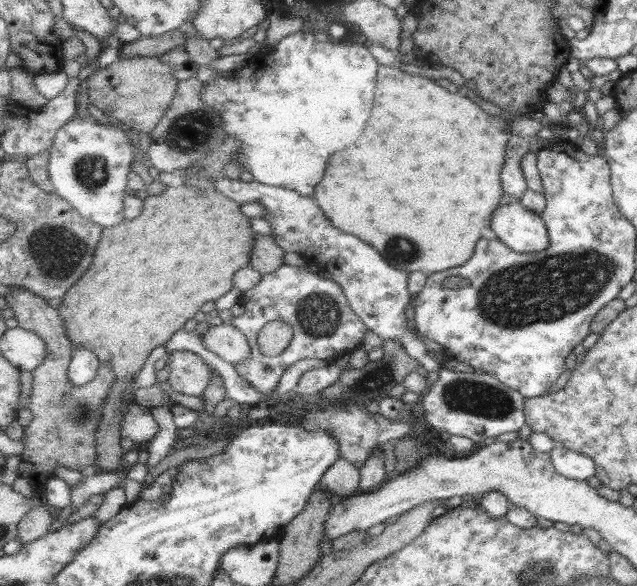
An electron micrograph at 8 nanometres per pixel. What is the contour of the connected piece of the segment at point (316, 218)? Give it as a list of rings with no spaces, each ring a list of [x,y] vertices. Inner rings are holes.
[[[227,175],[217,176],[215,185],[219,191],[240,204],[260,202],[266,207],[265,219],[271,223],[278,245],[288,253],[301,253],[311,265],[320,266],[330,278],[339,282],[356,314],[362,317],[370,331],[378,333],[385,341],[396,340],[428,372],[442,370],[443,366],[428,355],[424,343],[409,328],[406,313],[413,298],[412,292],[407,288],[410,274],[392,266],[374,245],[338,228],[315,196],[304,196],[296,189],[277,187],[256,180],[233,180]]]

